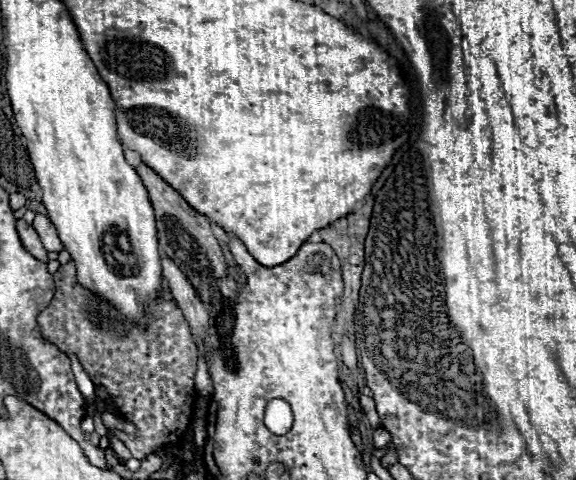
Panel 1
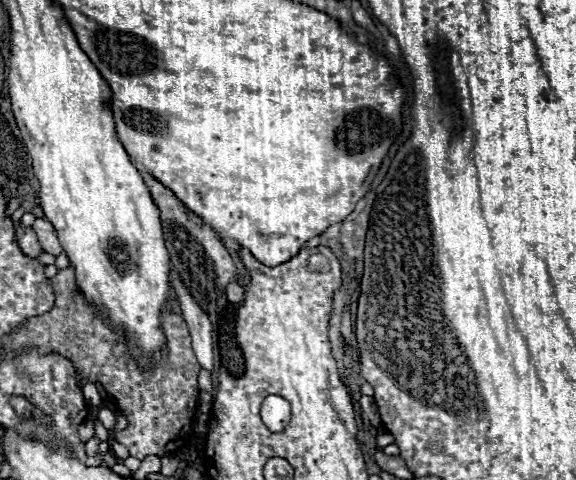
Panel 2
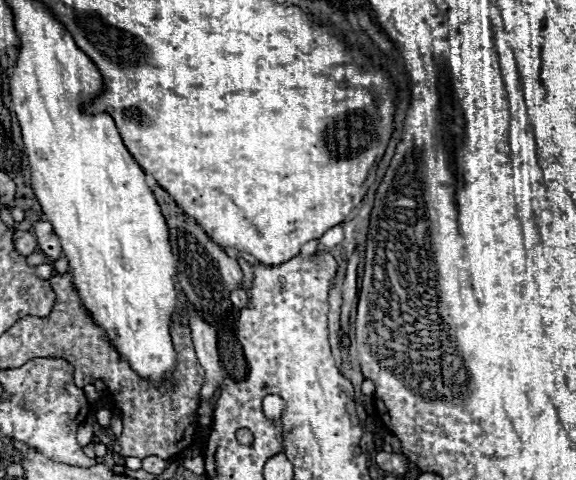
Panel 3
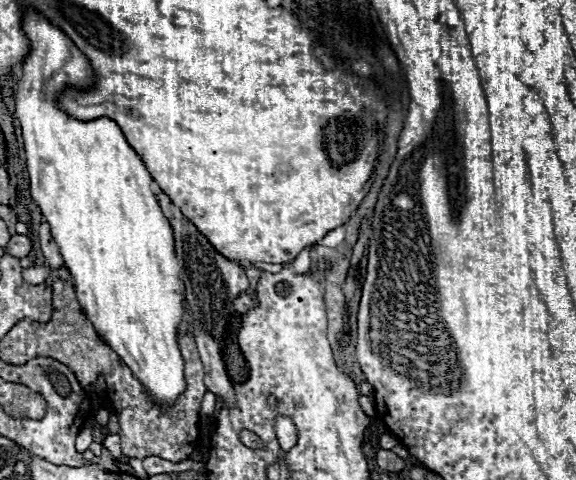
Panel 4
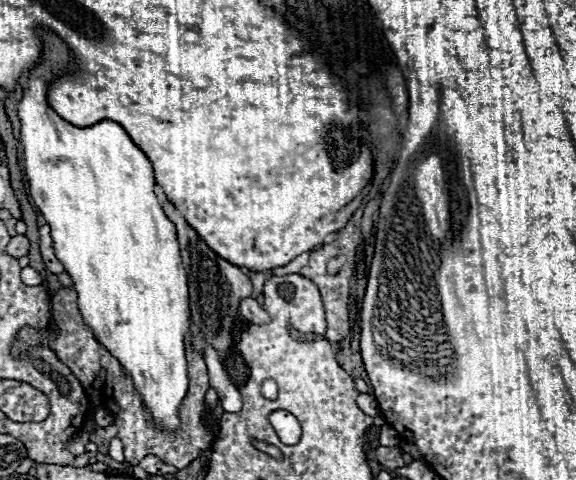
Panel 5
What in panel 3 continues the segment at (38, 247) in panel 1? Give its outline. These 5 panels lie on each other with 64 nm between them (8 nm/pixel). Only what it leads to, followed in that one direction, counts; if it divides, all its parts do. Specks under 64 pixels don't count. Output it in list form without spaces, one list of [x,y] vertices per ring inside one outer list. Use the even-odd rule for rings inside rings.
[[[20,230],[14,232],[14,250],[18,254],[30,256],[34,252],[34,248],[36,248],[36,240],[30,232],[20,232]]]

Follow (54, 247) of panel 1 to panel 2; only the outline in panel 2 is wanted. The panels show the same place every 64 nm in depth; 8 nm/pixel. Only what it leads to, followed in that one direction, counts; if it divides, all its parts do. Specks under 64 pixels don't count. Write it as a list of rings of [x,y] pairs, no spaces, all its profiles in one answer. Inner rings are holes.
[[[38,218],[36,222],[34,222],[34,232],[38,234],[38,240],[40,240],[40,244],[42,244],[42,250],[44,252],[48,252],[48,254],[54,254],[54,256],[58,256],[60,252],[62,252],[62,246],[60,246],[60,242],[58,242],[58,236],[56,236],[56,230],[54,230],[54,226],[50,224],[50,222],[46,222],[46,220],[42,220],[42,218]]]

